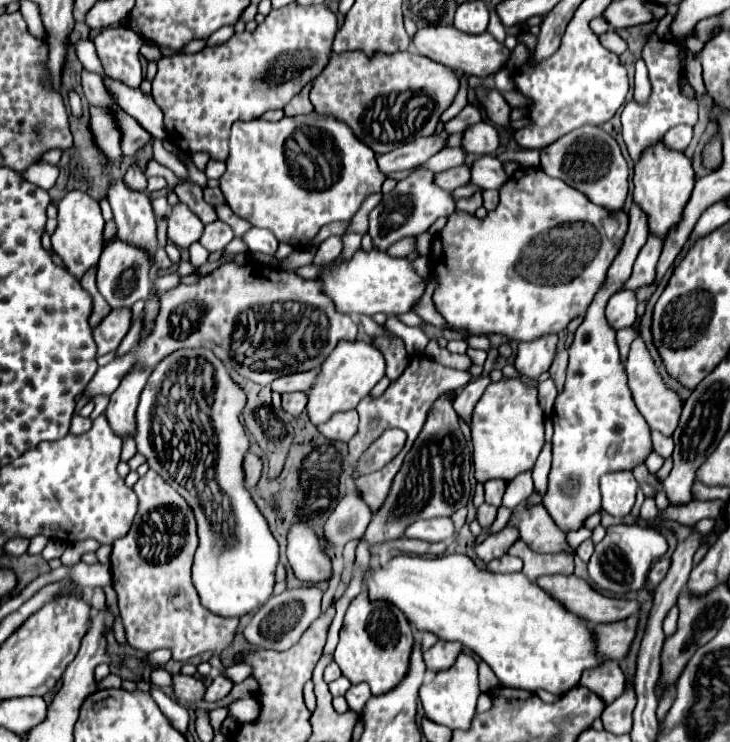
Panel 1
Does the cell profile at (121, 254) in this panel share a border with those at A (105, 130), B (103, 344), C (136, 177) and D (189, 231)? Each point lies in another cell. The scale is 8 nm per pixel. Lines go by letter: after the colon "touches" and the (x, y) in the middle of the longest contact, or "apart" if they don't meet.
A: apart
B: touches (121, 306)
C: apart
D: apart

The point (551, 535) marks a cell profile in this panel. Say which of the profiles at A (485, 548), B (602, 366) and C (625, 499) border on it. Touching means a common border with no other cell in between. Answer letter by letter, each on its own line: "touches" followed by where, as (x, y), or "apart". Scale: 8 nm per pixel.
A: touches (517, 528)
B: touches (551, 519)
C: apart

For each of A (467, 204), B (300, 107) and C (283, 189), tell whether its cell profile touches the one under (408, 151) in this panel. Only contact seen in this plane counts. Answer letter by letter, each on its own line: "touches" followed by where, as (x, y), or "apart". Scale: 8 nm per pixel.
A: apart
B: apart
C: touches (379, 167)

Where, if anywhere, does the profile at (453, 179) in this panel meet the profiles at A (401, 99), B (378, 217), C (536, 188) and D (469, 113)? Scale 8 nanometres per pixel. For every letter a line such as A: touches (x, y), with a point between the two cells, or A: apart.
A: apart
B: touches (440, 186)
C: apart
D: apart

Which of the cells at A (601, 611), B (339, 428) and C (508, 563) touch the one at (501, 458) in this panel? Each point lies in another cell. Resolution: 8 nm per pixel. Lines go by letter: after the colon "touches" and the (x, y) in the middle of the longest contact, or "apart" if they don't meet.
A: apart
B: apart
C: apart

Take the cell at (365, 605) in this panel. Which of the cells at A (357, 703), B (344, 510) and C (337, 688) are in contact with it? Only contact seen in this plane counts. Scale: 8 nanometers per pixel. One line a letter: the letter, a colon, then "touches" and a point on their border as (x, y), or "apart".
A: touches (367, 686)
B: apart
C: touches (347, 678)

